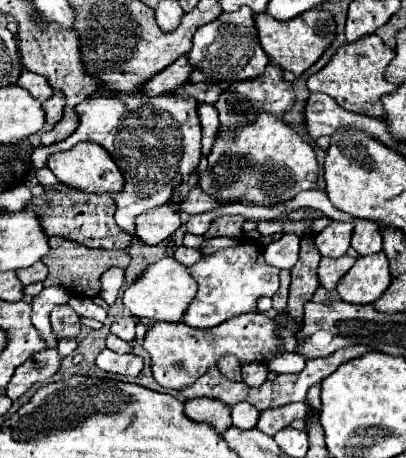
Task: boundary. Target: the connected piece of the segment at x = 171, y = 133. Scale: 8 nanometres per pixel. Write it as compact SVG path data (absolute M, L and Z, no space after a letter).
M137 95L87 97L83 103L79 103L75 107L75 111L77 111L77 117L79 117L77 131L73 131L67 139L63 139L55 145L37 147L31 153L33 171L31 171L31 177L29 177L27 185L35 185L35 169L45 167L49 155L53 155L57 151L67 151L69 147L75 147L81 141L99 143L101 147L105 147L113 155L113 159L117 161L117 165L121 167L121 171L125 175L123 191L113 197L115 203L117 203L115 221L123 231L127 231L129 235L135 235L137 215L165 205L171 199L173 187L179 181L183 181L183 177L193 173L197 169L199 161L201 161L201 125L199 125L199 117L197 117L197 101L195 99L175 99L171 95L161 95L161 97L143 97L143 95L141 97L137 97Z

